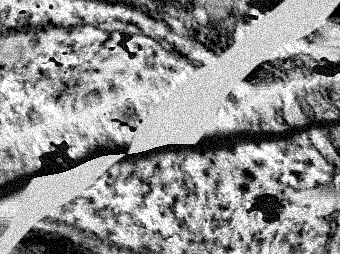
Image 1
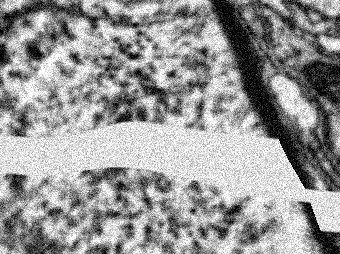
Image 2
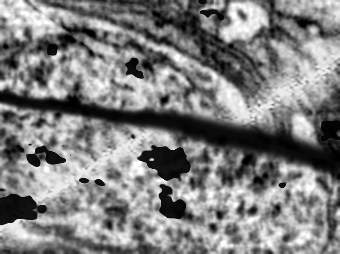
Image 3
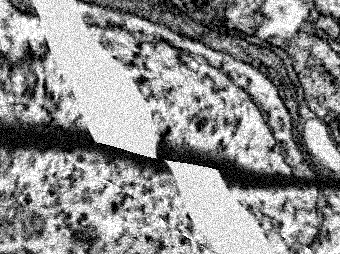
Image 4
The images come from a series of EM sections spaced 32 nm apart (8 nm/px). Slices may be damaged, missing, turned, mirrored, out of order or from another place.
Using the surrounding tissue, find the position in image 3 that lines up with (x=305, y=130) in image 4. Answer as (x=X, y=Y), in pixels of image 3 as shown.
(x=293, y=129)

